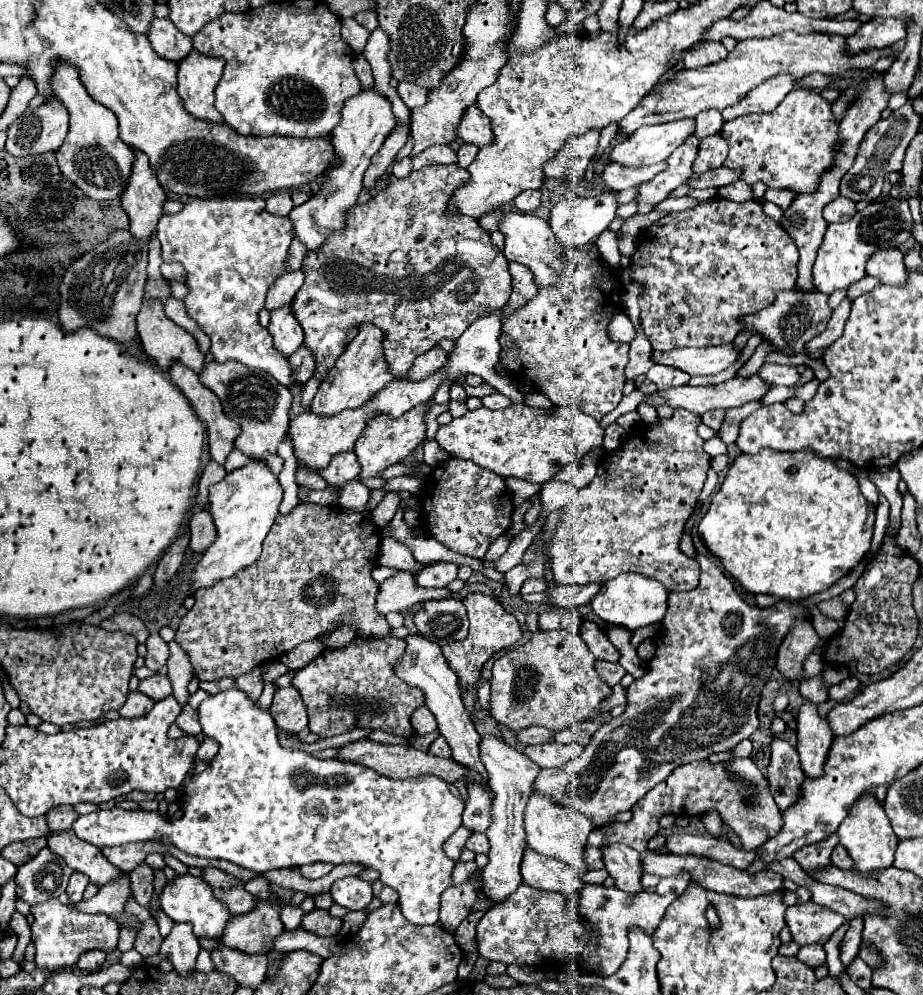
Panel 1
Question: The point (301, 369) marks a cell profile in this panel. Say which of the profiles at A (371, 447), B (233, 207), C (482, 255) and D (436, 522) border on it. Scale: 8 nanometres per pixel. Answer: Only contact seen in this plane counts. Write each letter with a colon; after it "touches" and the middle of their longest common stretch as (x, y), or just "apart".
A: apart
B: touches (292, 370)
C: touches (312, 356)
D: apart

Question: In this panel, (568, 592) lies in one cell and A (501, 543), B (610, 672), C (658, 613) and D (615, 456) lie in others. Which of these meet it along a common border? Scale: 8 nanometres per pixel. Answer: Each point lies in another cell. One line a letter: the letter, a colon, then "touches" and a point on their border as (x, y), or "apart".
A: apart
B: apart
C: touches (596, 593)
D: touches (580, 584)

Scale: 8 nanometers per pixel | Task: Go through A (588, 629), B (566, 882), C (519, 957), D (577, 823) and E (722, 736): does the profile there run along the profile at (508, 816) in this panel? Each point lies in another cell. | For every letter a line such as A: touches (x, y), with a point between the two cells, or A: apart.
A: apart
B: touches (520, 864)
C: touches (508, 895)
D: touches (523, 816)
E: touches (536, 777)

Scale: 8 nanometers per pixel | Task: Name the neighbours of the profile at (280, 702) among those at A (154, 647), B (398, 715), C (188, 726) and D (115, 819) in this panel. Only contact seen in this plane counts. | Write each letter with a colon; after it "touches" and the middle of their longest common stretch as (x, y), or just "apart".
A: apart
B: touches (303, 702)
C: apart
D: touches (273, 719)

